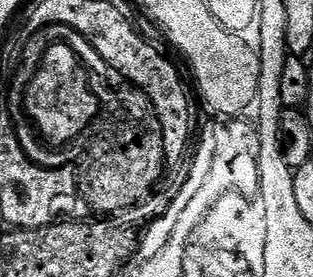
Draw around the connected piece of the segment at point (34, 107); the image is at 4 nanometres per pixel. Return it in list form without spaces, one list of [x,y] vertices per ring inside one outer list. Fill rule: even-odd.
[[[59,44],[48,46],[44,61],[25,94],[25,108],[34,125],[34,132],[44,142],[52,141],[55,144],[52,146],[55,147],[66,147],[92,122],[93,116],[97,116],[95,100],[87,92],[87,78],[83,77],[83,72],[71,53],[73,48],[74,46],[65,49]]]

